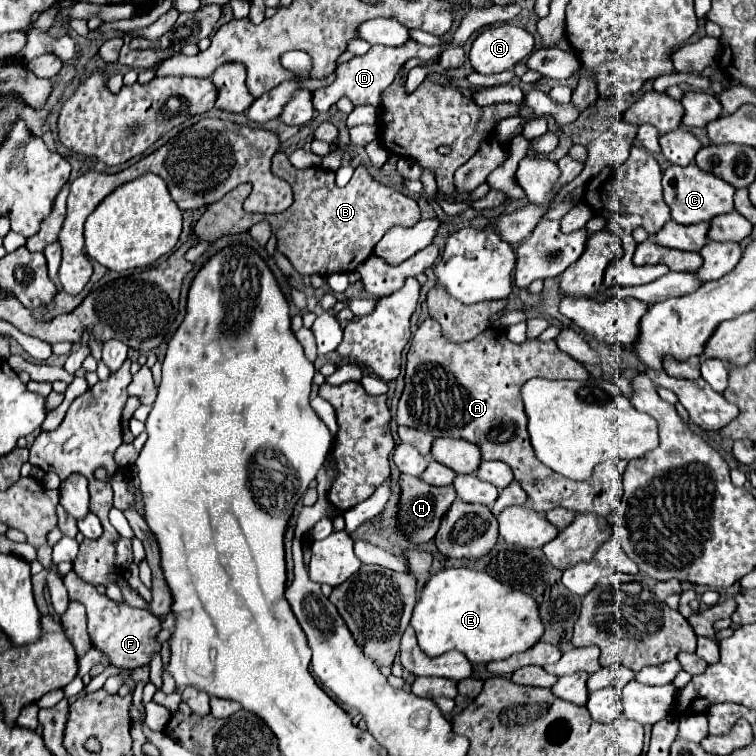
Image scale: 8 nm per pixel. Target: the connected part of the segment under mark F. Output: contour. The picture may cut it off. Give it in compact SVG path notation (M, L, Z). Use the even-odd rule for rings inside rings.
M76 572L64 576L64 586L68 588L68 598L82 602L88 612L88 632L92 646L102 650L114 666L120 668L140 668L152 660L152 654L160 652L160 642L156 640L162 630L160 620L142 608L132 608L128 604L118 604L108 596L100 594L94 584L82 580Z

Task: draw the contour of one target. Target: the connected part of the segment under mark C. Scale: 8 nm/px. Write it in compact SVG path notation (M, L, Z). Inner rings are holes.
M694 162L686 168L670 166L662 172L662 186L664 186L664 202L670 206L670 216L674 222L690 226L698 222L708 222L714 216L728 214L734 210L734 188L724 182L722 178L700 170Z

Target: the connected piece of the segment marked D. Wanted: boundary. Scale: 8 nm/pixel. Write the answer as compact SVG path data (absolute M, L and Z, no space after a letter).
M414 40L406 42L406 46L398 46L398 48L392 48L392 46L372 46L370 52L366 52L364 56L356 56L352 58L350 62L346 64L340 64L336 68L336 80L332 86L328 88L318 88L314 92L314 108L318 112L328 112L340 98L350 98L354 106L364 106L364 104L370 104L370 106L378 106L380 102L380 94L394 82L396 78L396 72L402 68L402 64L406 64L408 60L417 58L422 61L428 61L436 58L440 54L440 46L422 46Z

